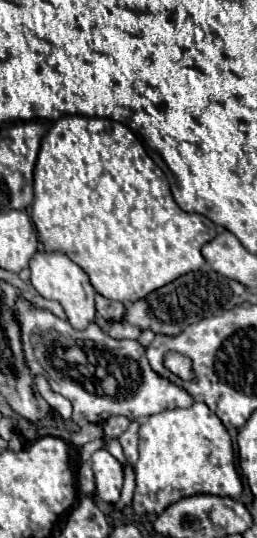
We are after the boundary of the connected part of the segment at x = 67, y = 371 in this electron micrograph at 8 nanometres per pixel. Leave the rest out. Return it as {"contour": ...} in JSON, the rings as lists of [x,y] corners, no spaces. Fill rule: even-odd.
{"contour":[[[20,301],[20,303],[18,303],[18,321],[19,321],[19,325],[21,328],[21,339],[22,339],[22,343],[23,343],[25,359],[26,359],[26,361],[28,361],[28,368],[30,369],[30,371],[32,371],[32,375],[36,375],[36,373],[40,373],[40,375],[46,377],[49,384],[52,385],[52,389],[54,389],[54,391],[56,391],[56,393],[60,393],[60,395],[64,396],[66,399],[68,399],[68,401],[70,401],[70,403],[72,404],[71,419],[75,423],[77,423],[78,425],[82,425],[82,423],[85,423],[87,421],[90,423],[104,423],[104,421],[106,421],[106,419],[108,419],[108,417],[112,417],[112,415],[124,415],[124,417],[128,417],[128,419],[130,419],[130,421],[136,421],[136,419],[140,419],[140,417],[148,417],[148,415],[154,415],[154,413],[160,413],[160,411],[164,411],[164,409],[176,409],[176,407],[190,407],[190,405],[192,405],[192,403],[194,403],[194,399],[192,399],[192,397],[190,397],[190,395],[188,395],[188,393],[186,393],[186,391],[184,391],[184,389],[180,389],[180,387],[176,387],[176,385],[174,385],[174,383],[170,383],[170,381],[168,381],[168,379],[164,379],[164,377],[160,377],[160,375],[158,375],[158,373],[154,373],[154,371],[152,371],[152,369],[150,369],[150,365],[148,365],[148,359],[146,359],[146,347],[142,347],[142,345],[140,345],[140,343],[138,343],[138,341],[132,341],[132,339],[112,339],[112,337],[110,337],[110,335],[106,335],[106,333],[102,333],[102,335],[100,335],[100,333],[98,333],[98,343],[82,343],[82,341],[74,341],[74,339],[70,339],[70,337],[78,337],[78,339],[86,339],[86,337],[88,337],[88,335],[86,335],[86,333],[78,333],[78,331],[74,331],[74,329],[72,329],[72,327],[70,327],[70,323],[68,323],[68,321],[64,321],[64,319],[58,319],[58,317],[56,317],[56,315],[50,313],[49,311],[46,311],[44,309],[38,309],[36,307],[33,307],[32,305],[28,305],[28,303],[24,303],[24,301]],[[44,343],[70,343],[70,345],[74,345],[74,347],[78,347],[78,345],[80,345],[80,343],[82,343],[82,345],[80,345],[80,347],[82,347],[82,349],[84,349],[84,355],[86,355],[86,363],[74,363],[74,365],[70,365],[70,363],[66,363],[66,361],[62,361],[62,353],[60,353],[60,351],[62,351],[62,349],[52,349],[52,351],[44,351]]]}

